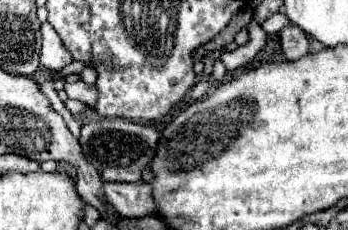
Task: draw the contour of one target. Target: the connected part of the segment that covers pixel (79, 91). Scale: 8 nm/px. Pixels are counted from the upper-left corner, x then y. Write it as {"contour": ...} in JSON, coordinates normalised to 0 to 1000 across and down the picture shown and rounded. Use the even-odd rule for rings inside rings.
{"contour":[[[247,357],[190,365],[190,409],[207,435],[241,443],[253,470],[270,470],[276,443],[282,443],[282,383],[270,365],[247,365]]]}

